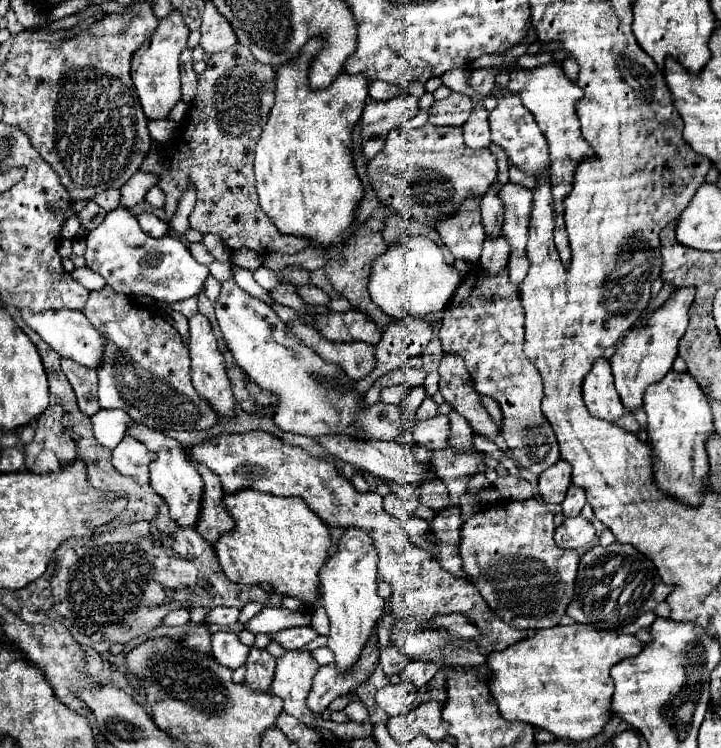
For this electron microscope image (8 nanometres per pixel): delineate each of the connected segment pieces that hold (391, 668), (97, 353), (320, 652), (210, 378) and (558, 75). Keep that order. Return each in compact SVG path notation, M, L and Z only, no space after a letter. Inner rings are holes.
M387 646L387 648L379 650L379 664L387 676L399 674L407 662L409 662L409 658L405 654L401 654L397 646Z
M21 310L19 312L23 322L33 328L59 356L65 358L73 358L75 362L81 362L83 366L89 366L93 370L97 370L97 366L101 364L103 358L103 346L105 346L105 338L101 338L101 334L97 334L97 330L93 328L93 324L79 312L79 310Z
M325 646L325 648L317 648L311 652L311 658L321 666L321 664L333 664L333 652Z
M195 312L193 316L189 316L189 358L191 358L191 378L193 378L193 386L197 390L197 394L201 394L201 398L209 400L211 406L223 416L223 418L231 418L233 416L233 392L231 392L231 382L227 376L227 364L223 360L223 354L217 346L217 338L213 334L213 328L209 324L209 320Z
M551 60L543 66L531 68L531 70L513 70L511 72L511 80L505 88L495 88L489 92L489 96L501 98L505 94L515 94L521 98L521 104L535 116L537 126L541 128L541 132L547 138L549 144L549 178L551 178L551 192L553 192L553 202L555 208L561 210L565 196L569 196L571 188L573 188L573 172L575 168L585 160L585 158L593 158L593 148L585 142L583 134L581 134L581 124L579 118L575 114L575 106L577 102L583 98L583 90L569 80L559 62Z

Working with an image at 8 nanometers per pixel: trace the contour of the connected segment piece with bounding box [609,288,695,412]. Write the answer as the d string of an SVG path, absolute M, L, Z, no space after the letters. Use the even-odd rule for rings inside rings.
M677 288L671 292L671 296L655 308L645 320L643 328L631 328L611 356L611 372L615 378L615 388L631 412L639 406L643 406L643 392L649 384L659 382L673 366L673 360L677 358L677 344L683 338L687 324L689 324L689 308L695 300L695 288Z

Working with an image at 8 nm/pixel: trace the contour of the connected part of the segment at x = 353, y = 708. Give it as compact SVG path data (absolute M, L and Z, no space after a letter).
M351 700L345 708L345 714L353 720L353 722L359 722L359 724L365 724L369 722L369 714L367 714L367 708L361 704L361 700Z

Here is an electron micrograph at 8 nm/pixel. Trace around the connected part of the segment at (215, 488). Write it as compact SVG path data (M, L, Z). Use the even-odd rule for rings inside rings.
M197 466L201 478L205 480L205 494L203 494L203 512L201 512L201 522L197 522L197 532L201 538L205 538L207 544L215 544L225 532L235 530L235 520L227 512L223 504L223 488L219 478L211 472L205 470L205 466Z

